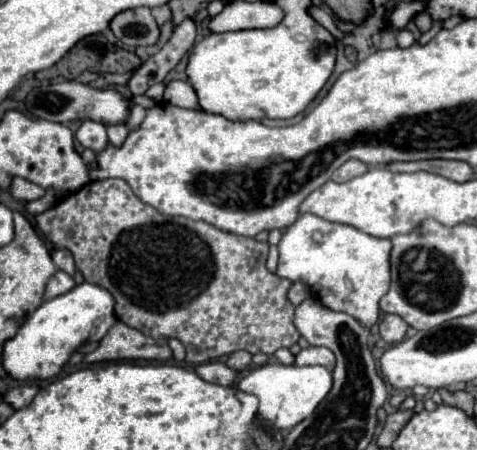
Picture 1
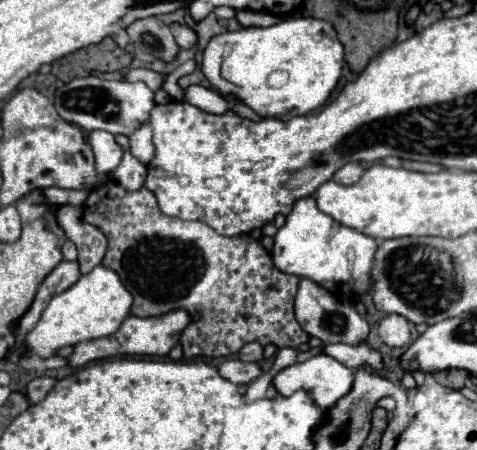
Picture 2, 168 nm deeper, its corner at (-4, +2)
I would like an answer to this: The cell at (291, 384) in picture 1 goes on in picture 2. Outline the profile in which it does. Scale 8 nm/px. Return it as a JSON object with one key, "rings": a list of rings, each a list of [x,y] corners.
{"rings":[[[315,354],[305,362],[297,362],[297,364],[283,368],[279,374],[275,374],[273,384],[281,396],[291,396],[297,390],[307,390],[313,396],[313,400],[317,402],[317,406],[331,408],[333,404],[337,404],[337,400],[341,400],[345,394],[349,394],[349,390],[353,386],[353,376],[355,374],[351,368],[343,366],[341,362],[333,360],[331,356]]]}

